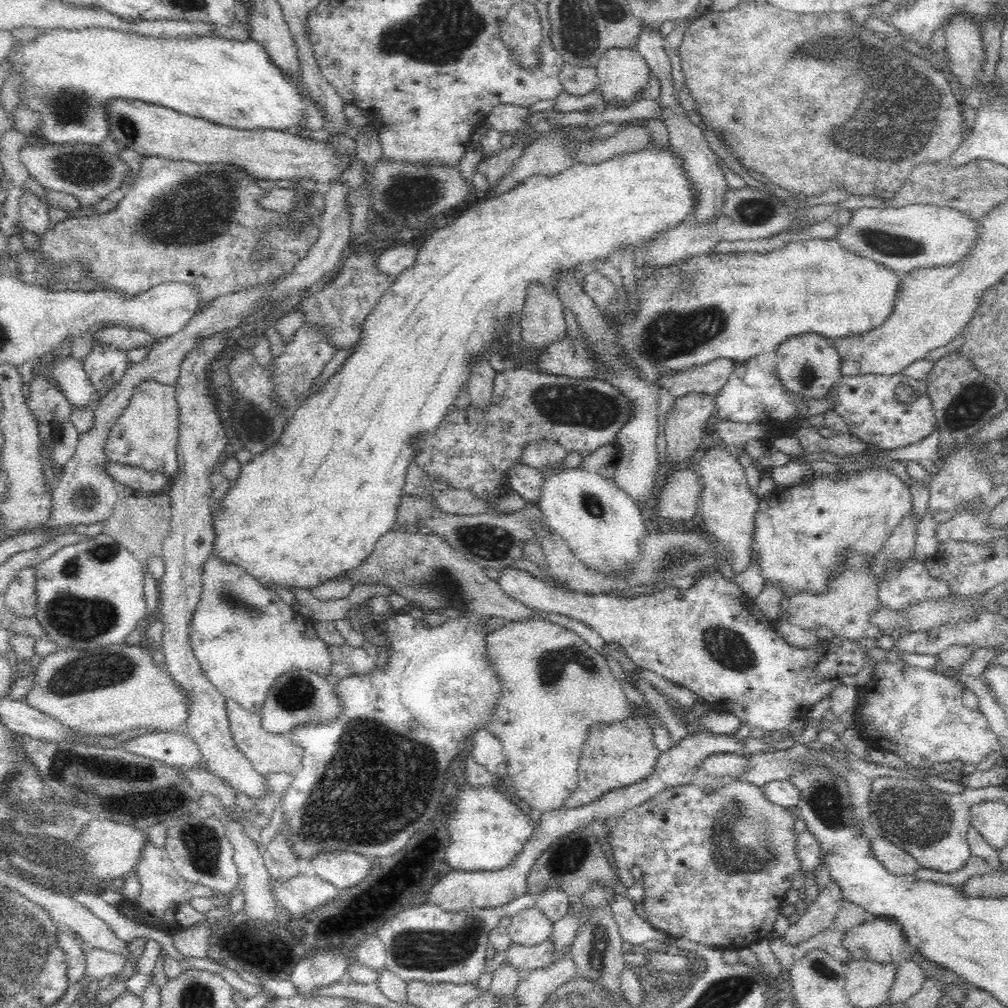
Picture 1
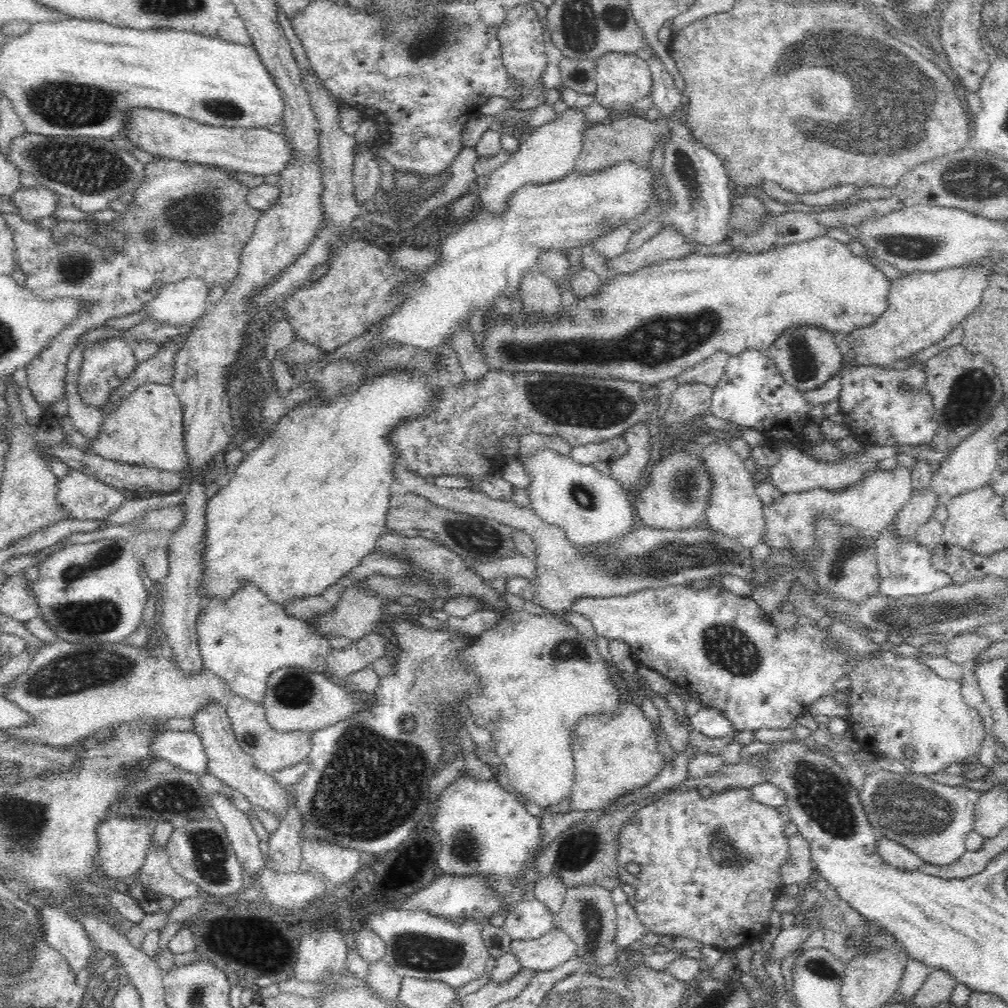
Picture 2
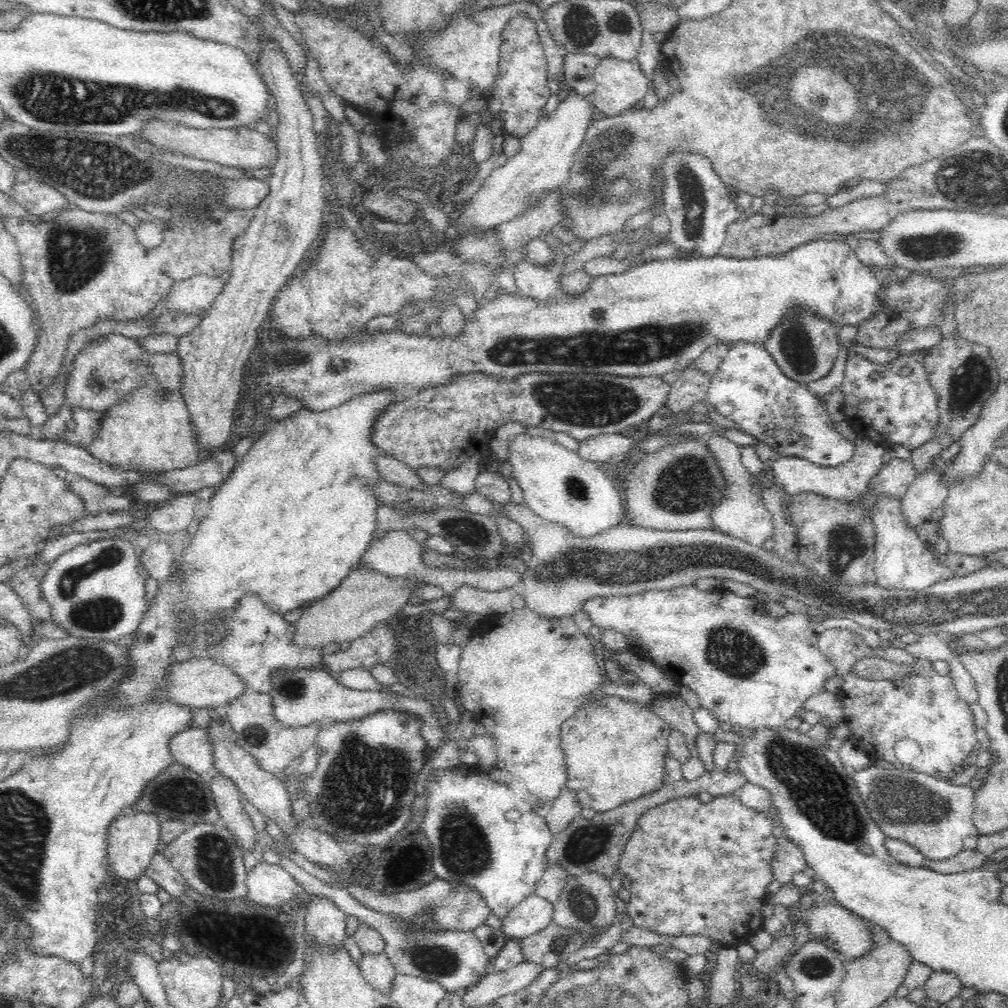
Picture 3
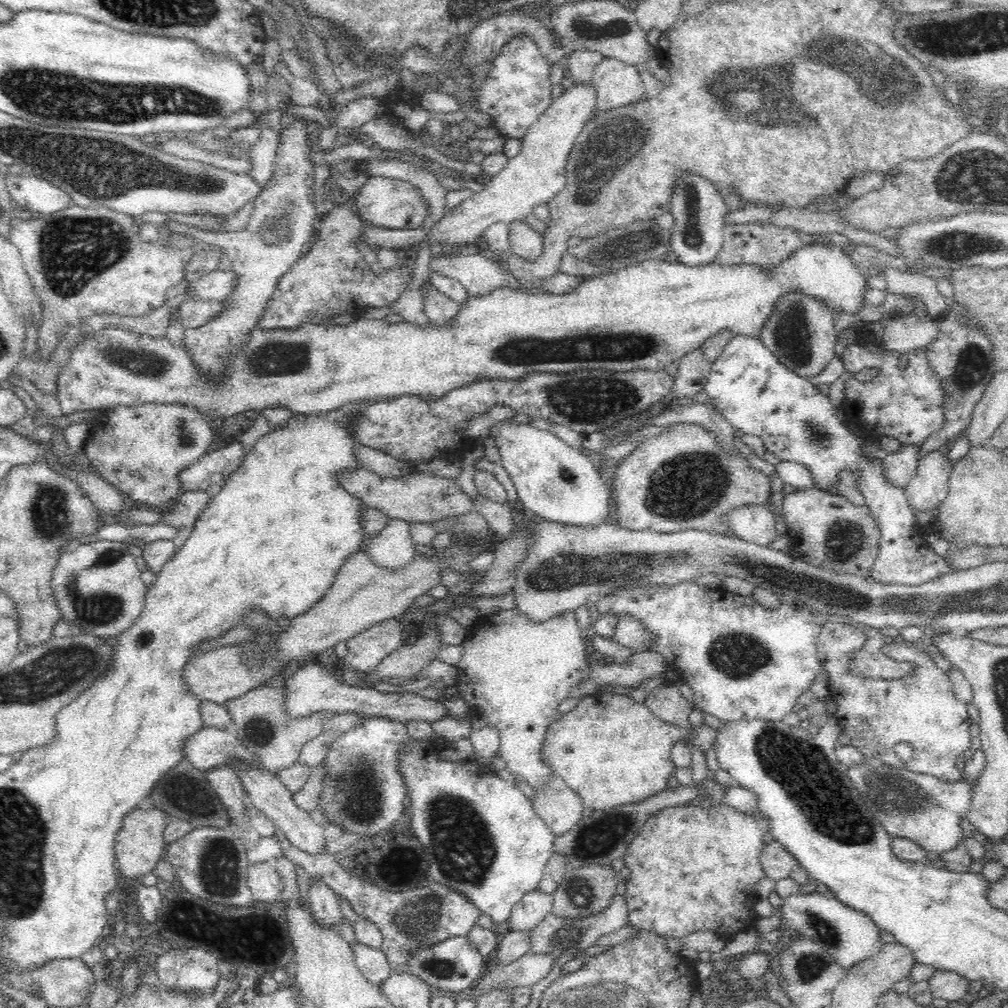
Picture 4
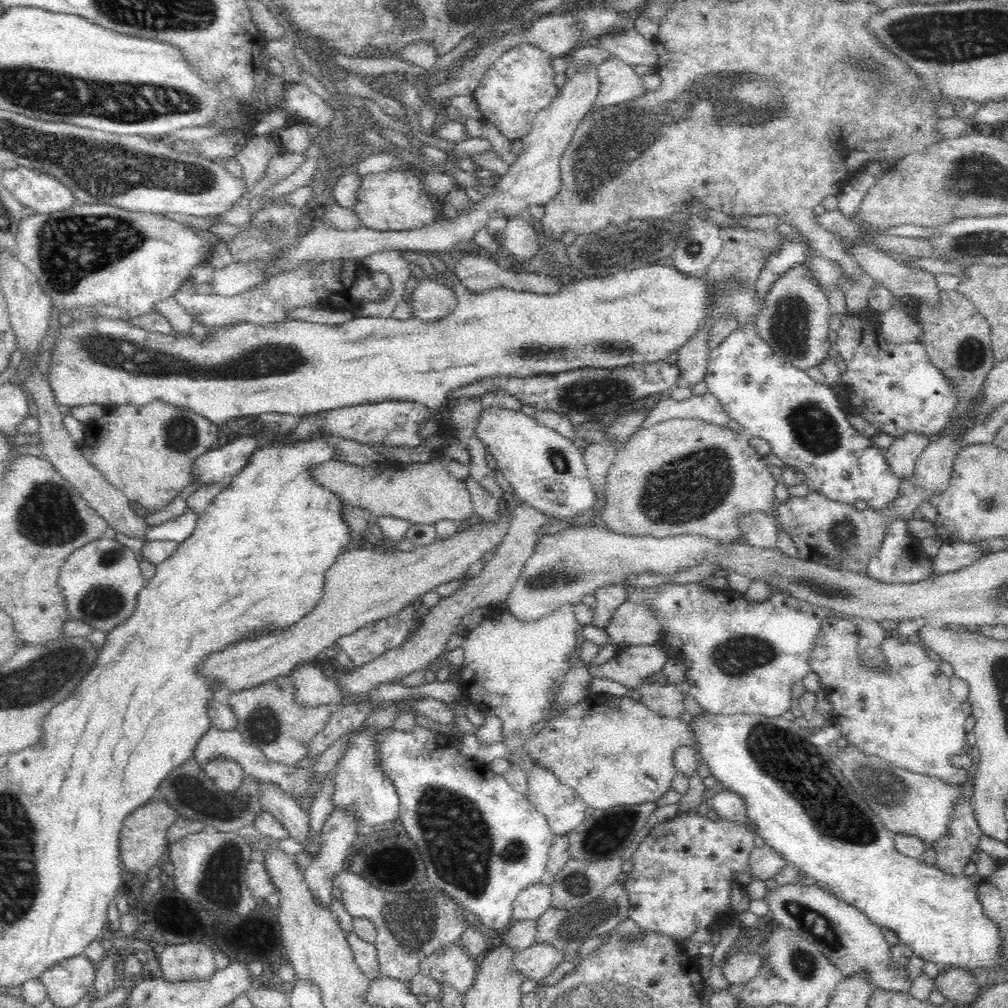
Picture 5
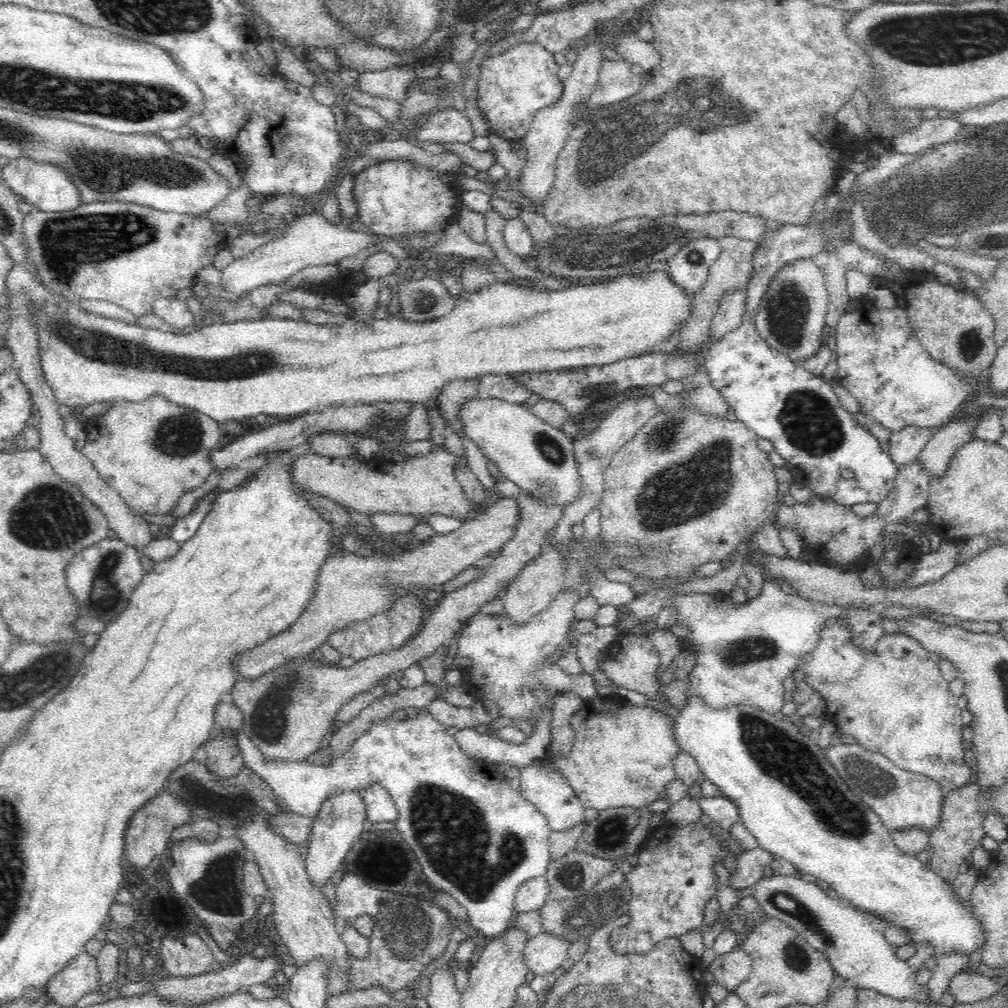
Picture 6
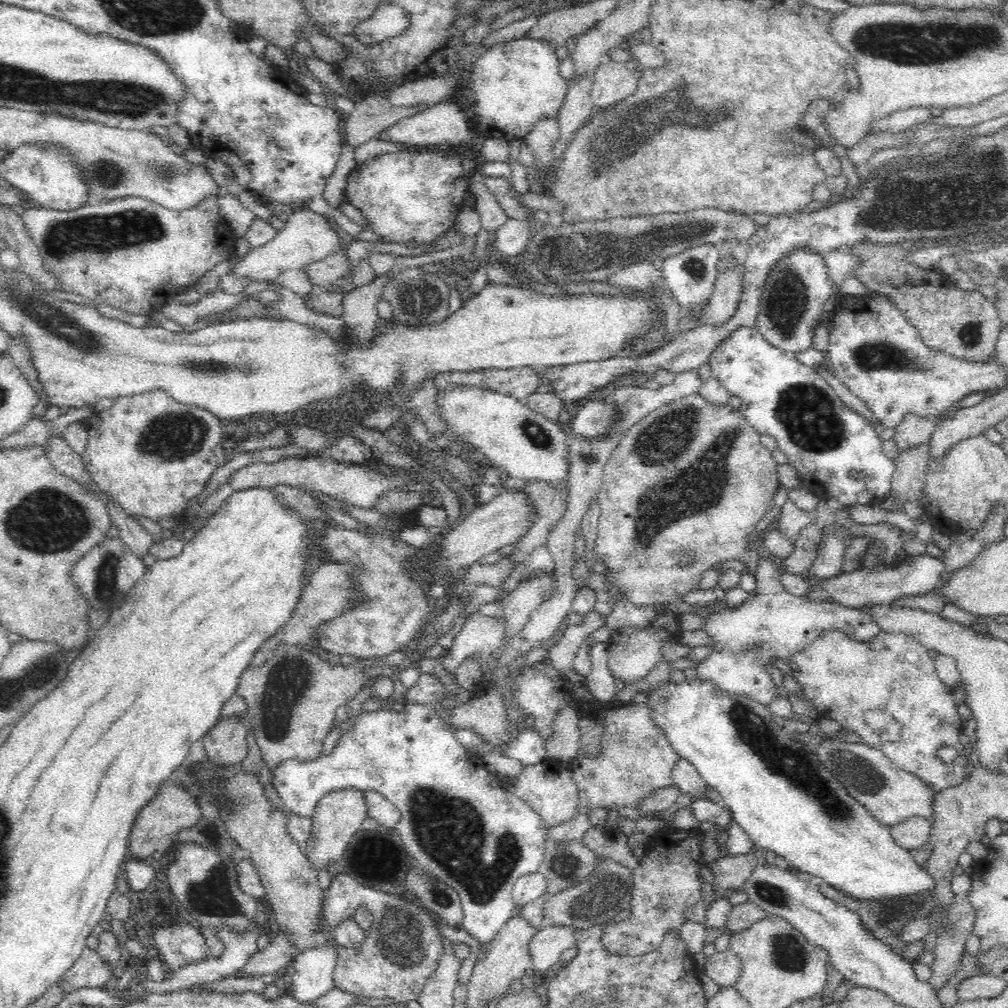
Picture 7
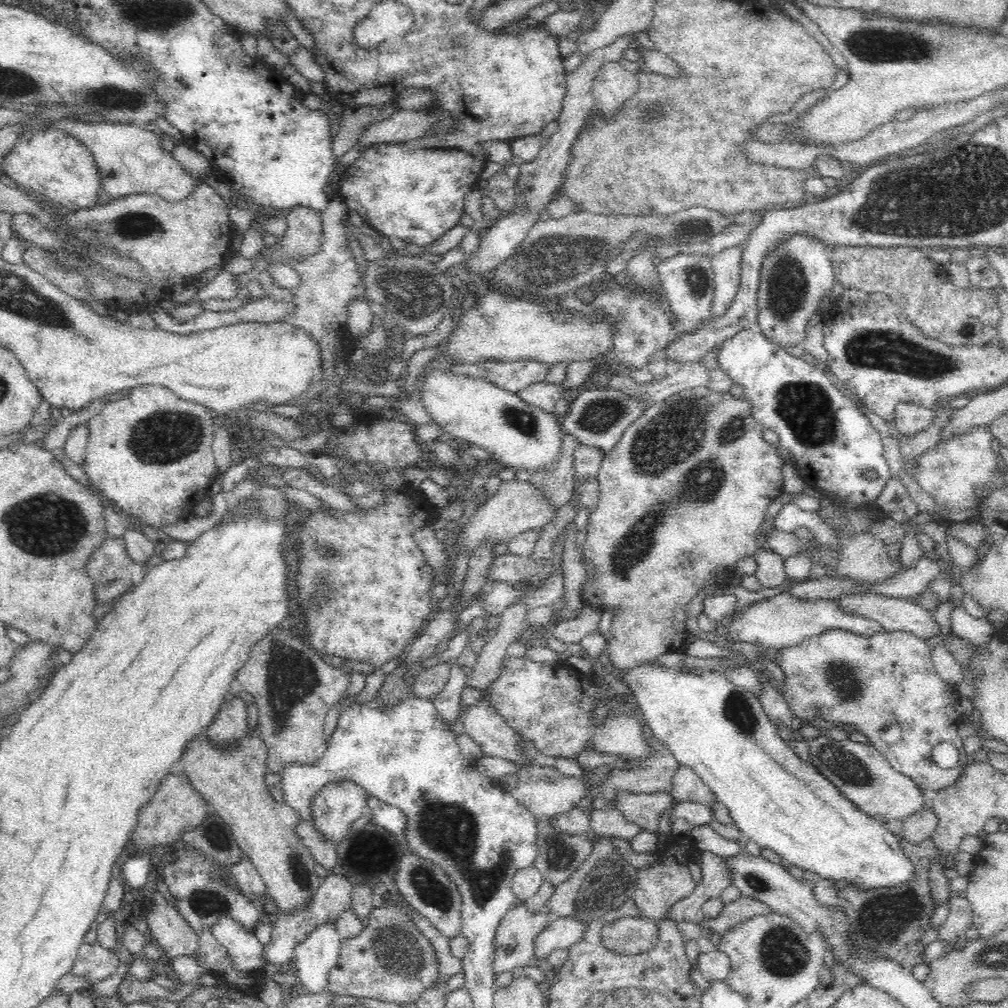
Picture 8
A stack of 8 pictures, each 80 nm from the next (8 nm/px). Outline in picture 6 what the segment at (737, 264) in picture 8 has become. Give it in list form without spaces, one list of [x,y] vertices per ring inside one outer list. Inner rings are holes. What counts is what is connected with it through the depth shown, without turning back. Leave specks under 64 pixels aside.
[[[728,290],[716,308],[716,316],[712,318],[709,336],[711,342],[718,342],[728,332],[736,330],[746,315],[746,292],[744,290]]]

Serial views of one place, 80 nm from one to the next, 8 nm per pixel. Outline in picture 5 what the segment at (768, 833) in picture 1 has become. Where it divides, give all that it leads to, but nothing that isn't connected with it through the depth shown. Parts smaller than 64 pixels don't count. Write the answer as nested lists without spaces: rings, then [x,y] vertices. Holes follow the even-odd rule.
[[[697,811],[668,817],[652,827],[633,853],[632,872],[624,884],[629,896],[629,917],[640,927],[641,934],[654,933],[682,940],[712,924],[723,925],[730,914],[732,882],[737,882],[736,874],[749,872],[748,858],[756,848],[756,837],[755,829],[747,821],[712,820]]]

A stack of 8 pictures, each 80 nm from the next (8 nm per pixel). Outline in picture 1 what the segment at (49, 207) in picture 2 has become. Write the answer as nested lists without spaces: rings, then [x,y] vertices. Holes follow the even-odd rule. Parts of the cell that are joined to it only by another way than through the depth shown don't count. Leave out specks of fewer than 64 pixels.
[[[26,190],[19,201],[18,223],[29,232],[43,234],[49,229],[48,204],[46,196],[39,198]]]

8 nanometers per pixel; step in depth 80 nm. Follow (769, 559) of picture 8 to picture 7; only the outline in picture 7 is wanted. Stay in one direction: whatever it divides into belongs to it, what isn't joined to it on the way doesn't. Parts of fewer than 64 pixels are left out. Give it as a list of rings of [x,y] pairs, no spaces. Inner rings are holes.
[[[773,556],[772,560],[761,558],[756,575],[758,587],[756,595],[751,596],[740,606],[727,608],[723,602],[709,602],[699,606],[710,607],[704,614],[702,631],[708,633],[714,644],[710,656],[697,662],[698,681],[711,682],[721,694],[739,694],[749,696],[763,704],[767,709],[776,698],[778,688],[766,666],[776,660],[789,664],[791,657],[811,646],[825,631],[835,629],[844,632],[856,642],[872,641],[881,631],[881,627],[871,617],[864,617],[860,610],[844,607],[834,601],[815,601],[805,596],[792,596],[780,584],[780,575],[784,573],[784,563]]]

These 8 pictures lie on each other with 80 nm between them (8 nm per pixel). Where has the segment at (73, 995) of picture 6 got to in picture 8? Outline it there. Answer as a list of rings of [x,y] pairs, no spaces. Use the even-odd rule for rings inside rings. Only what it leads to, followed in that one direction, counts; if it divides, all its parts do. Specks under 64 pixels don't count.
[[[97,941],[80,946],[78,958],[71,972],[82,976],[91,985],[98,984],[118,970],[119,960],[115,952],[102,948]]]

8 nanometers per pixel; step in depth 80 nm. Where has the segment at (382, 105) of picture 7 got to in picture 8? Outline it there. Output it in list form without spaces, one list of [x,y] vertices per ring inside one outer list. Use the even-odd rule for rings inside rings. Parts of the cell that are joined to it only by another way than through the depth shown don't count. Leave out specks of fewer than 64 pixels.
[[[386,103],[384,108],[382,105],[345,108],[340,130],[333,134],[333,154],[337,158],[342,157],[359,144],[365,134],[365,129],[384,120],[388,121],[398,112],[397,105],[392,103]]]

